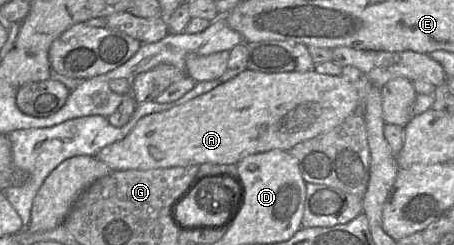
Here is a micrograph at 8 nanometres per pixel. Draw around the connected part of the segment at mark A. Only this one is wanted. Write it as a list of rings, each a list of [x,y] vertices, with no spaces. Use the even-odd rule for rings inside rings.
[[[246,69],[234,78],[219,84],[205,94],[199,95],[184,104],[170,110],[149,114],[142,117],[131,132],[122,140],[104,147],[96,158],[107,164],[113,171],[123,170],[151,170],[158,168],[185,167],[190,165],[201,165],[204,163],[215,163],[224,165],[236,165],[241,159],[248,155],[262,153],[273,149],[289,151],[296,144],[315,138],[340,125],[346,118],[360,111],[360,101],[356,88],[344,78],[344,76],[326,75],[310,70],[307,72],[281,72],[265,73]]]

